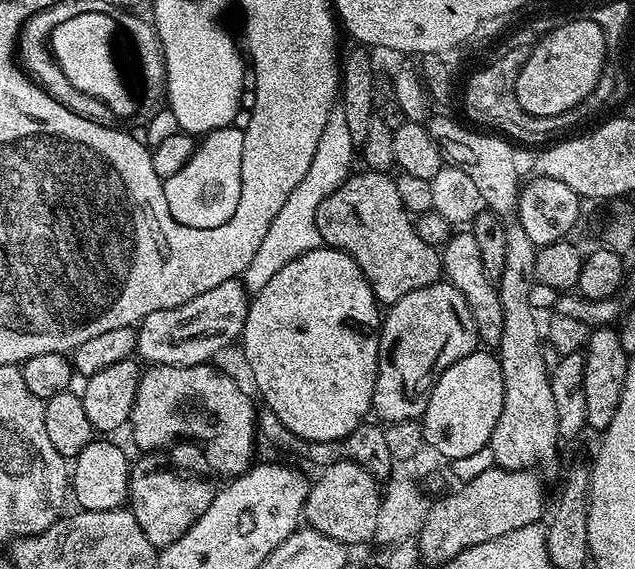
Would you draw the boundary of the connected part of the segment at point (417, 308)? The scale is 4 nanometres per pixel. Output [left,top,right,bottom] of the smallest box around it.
[371,282,480,422]

